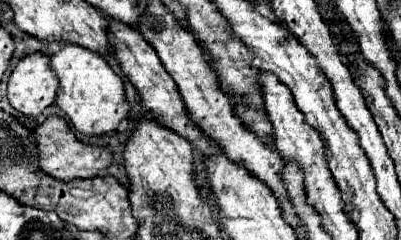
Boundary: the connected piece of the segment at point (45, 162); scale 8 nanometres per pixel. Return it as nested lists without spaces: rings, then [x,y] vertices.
[[[48,115],[46,121],[34,129],[34,143],[38,145],[38,153],[40,153],[40,169],[54,179],[62,179],[62,181],[90,179],[112,163],[112,153],[108,149],[80,143],[74,131],[58,115]]]

